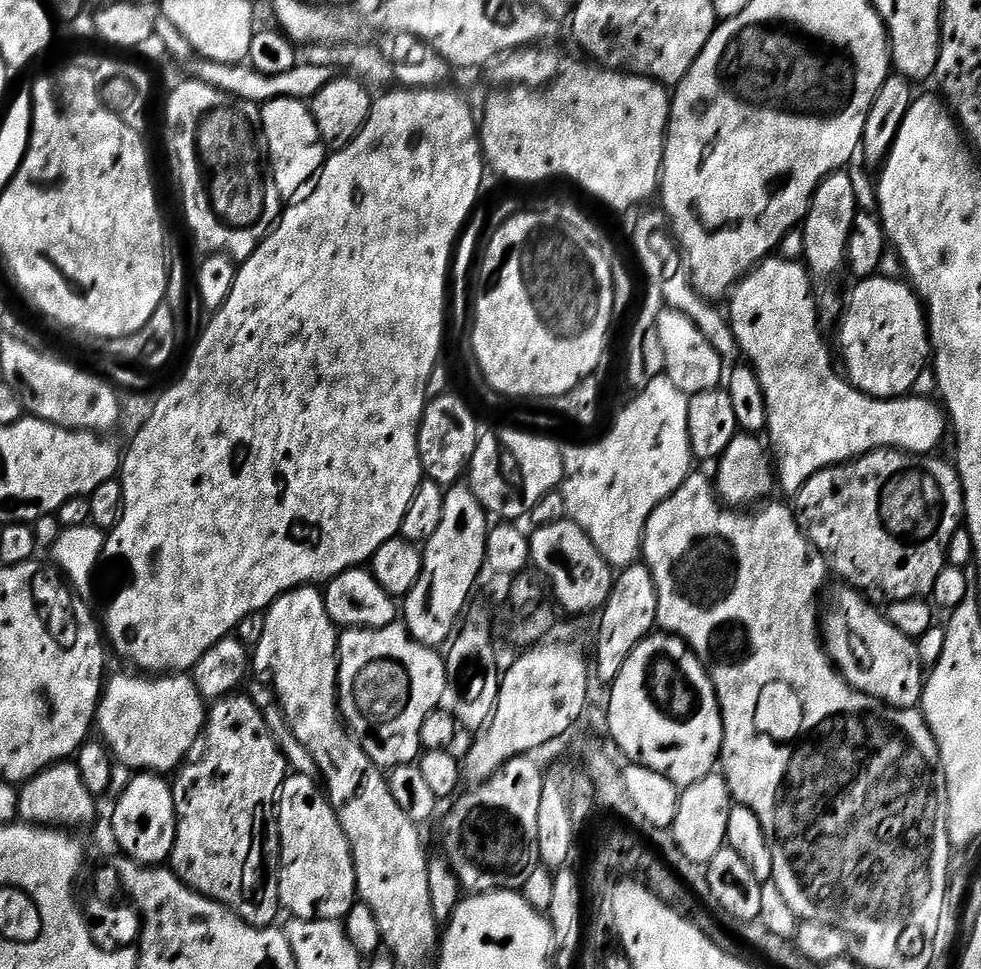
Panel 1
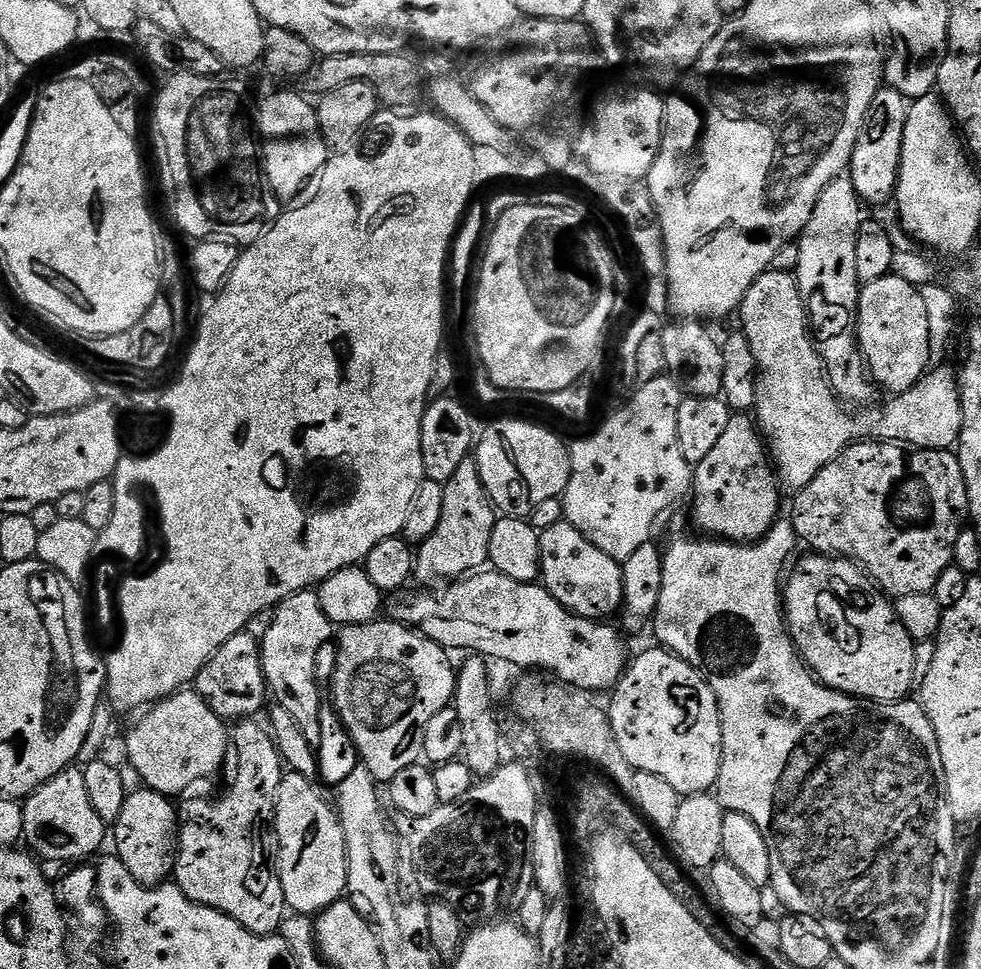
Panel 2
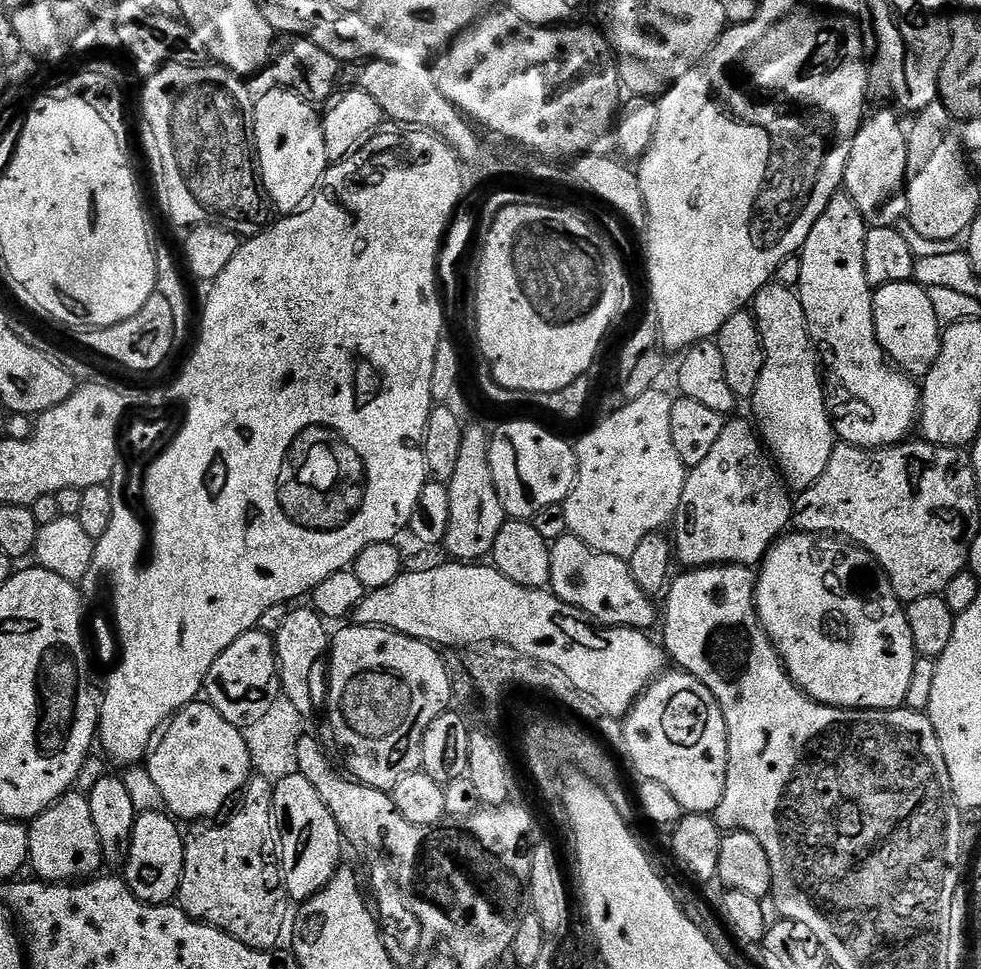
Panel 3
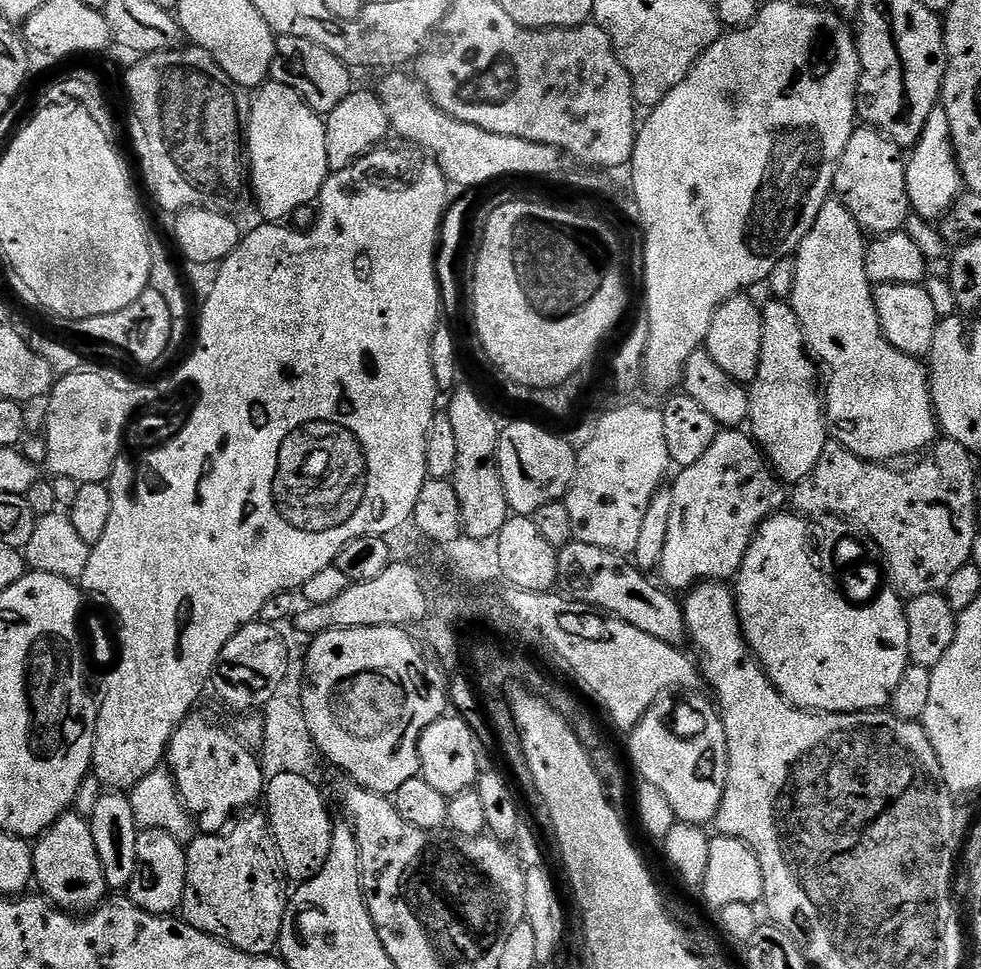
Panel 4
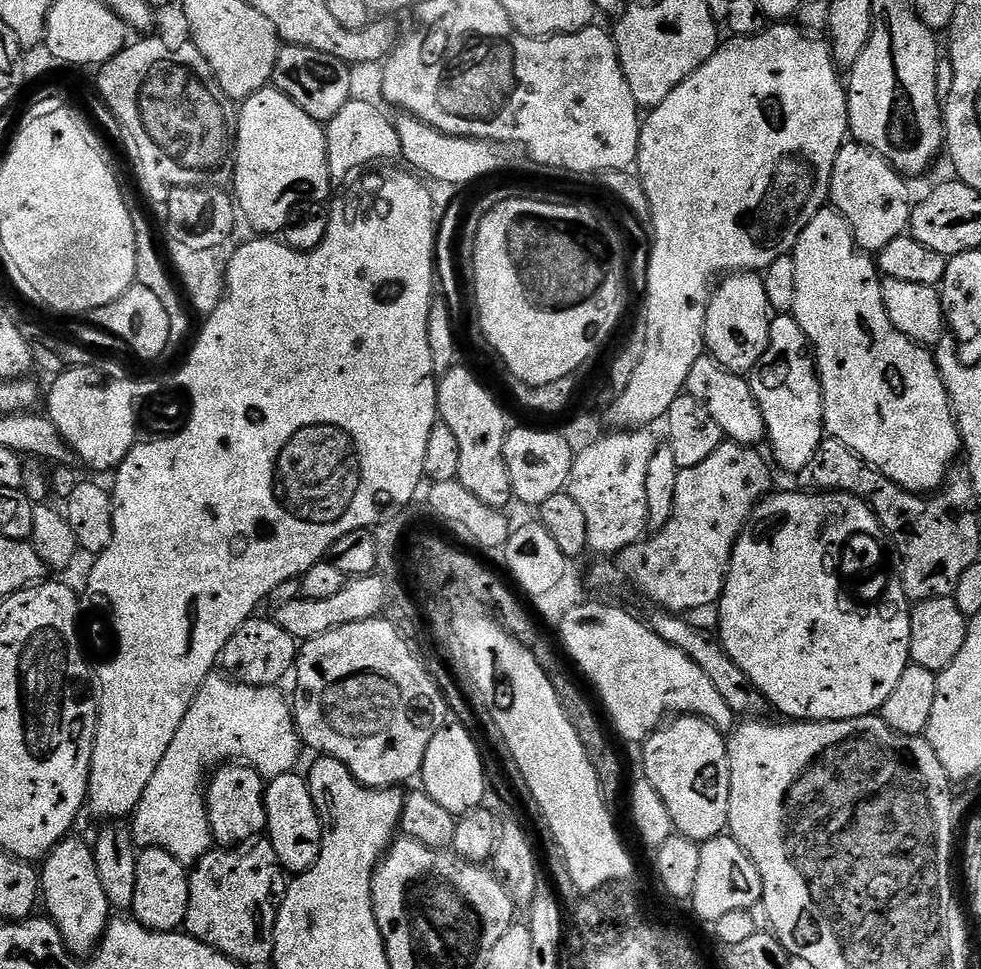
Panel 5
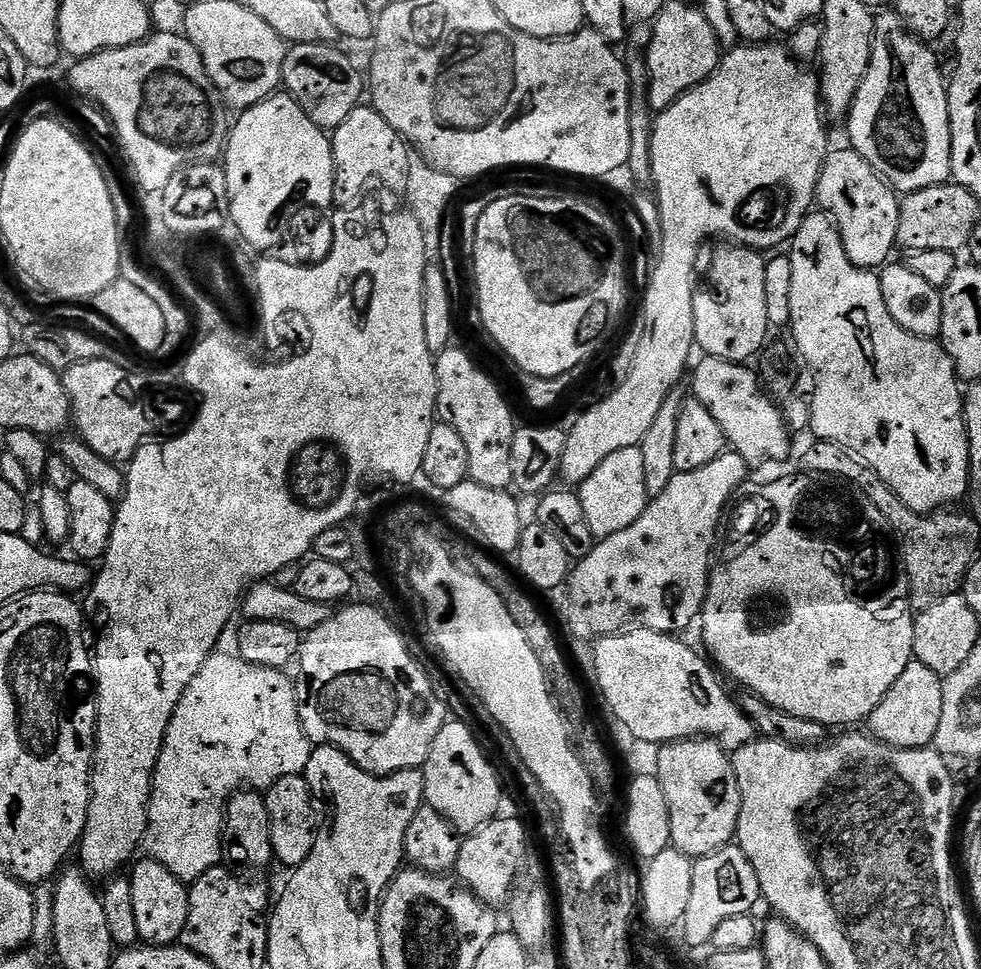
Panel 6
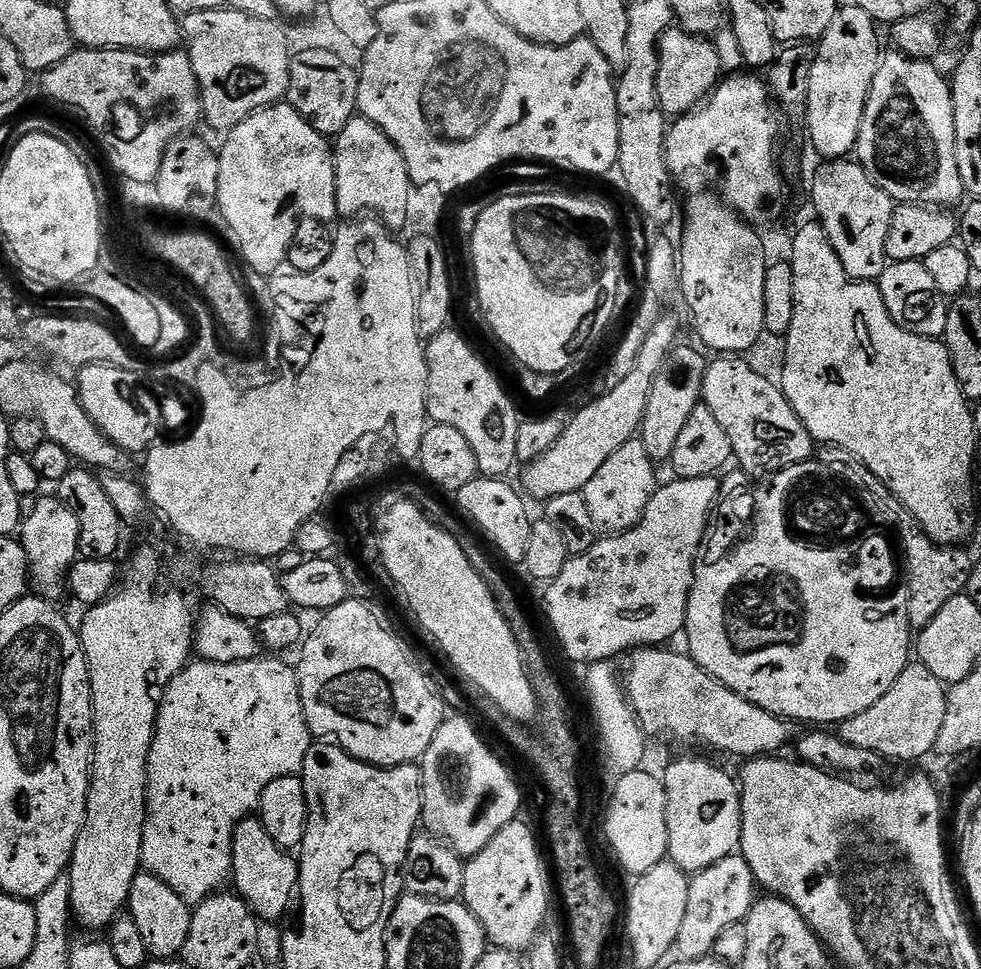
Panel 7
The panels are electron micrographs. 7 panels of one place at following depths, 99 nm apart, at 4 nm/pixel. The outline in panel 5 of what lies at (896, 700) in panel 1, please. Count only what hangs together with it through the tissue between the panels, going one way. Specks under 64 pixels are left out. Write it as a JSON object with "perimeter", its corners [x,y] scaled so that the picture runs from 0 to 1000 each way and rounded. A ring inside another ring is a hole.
{"perimeter":[[[815,506],[820,508],[795,508],[784,511],[775,517],[773,524],[777,529],[791,528],[783,549],[776,553],[755,552],[746,566],[746,579],[742,585],[742,595],[732,620],[734,626],[734,652],[732,664],[738,668],[740,675],[748,679],[752,691],[760,696],[764,707],[773,711],[783,722],[788,732],[796,735],[796,740],[806,741],[811,745],[825,743],[865,743],[896,736],[903,720],[911,716],[915,700],[928,684],[928,638],[930,627],[926,615],[922,612],[922,595],[915,581],[911,562],[905,556],[897,536],[885,521],[884,516],[875,514],[865,508],[837,508],[835,506]]]}

